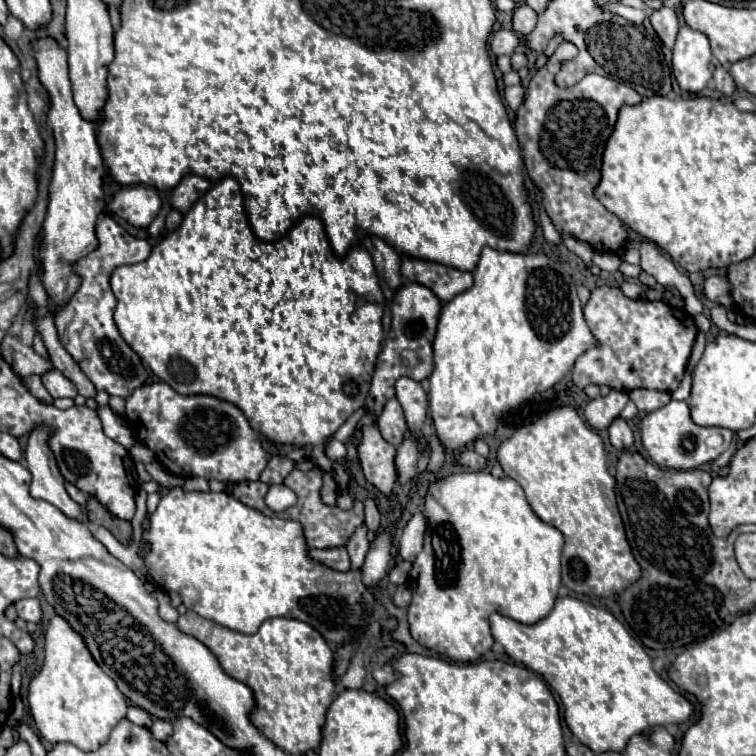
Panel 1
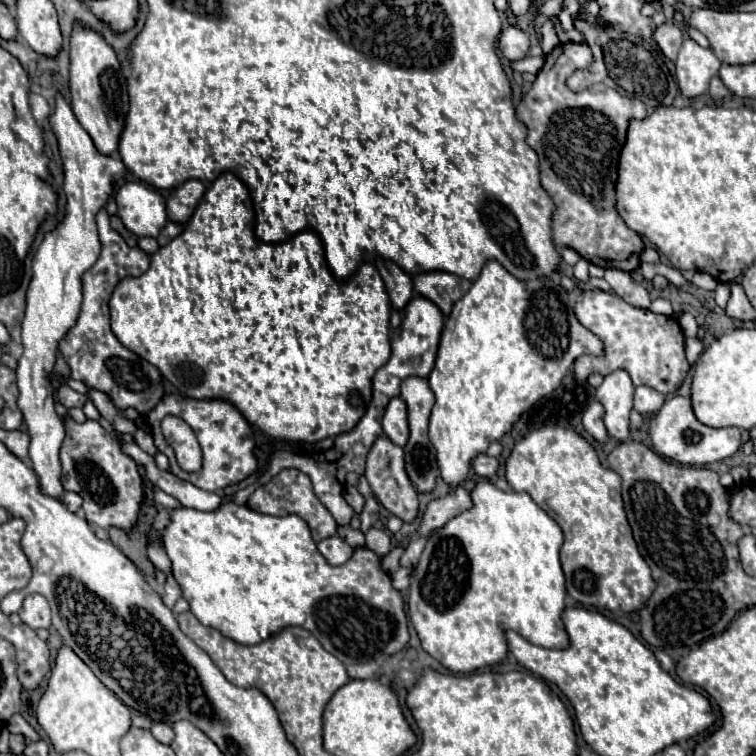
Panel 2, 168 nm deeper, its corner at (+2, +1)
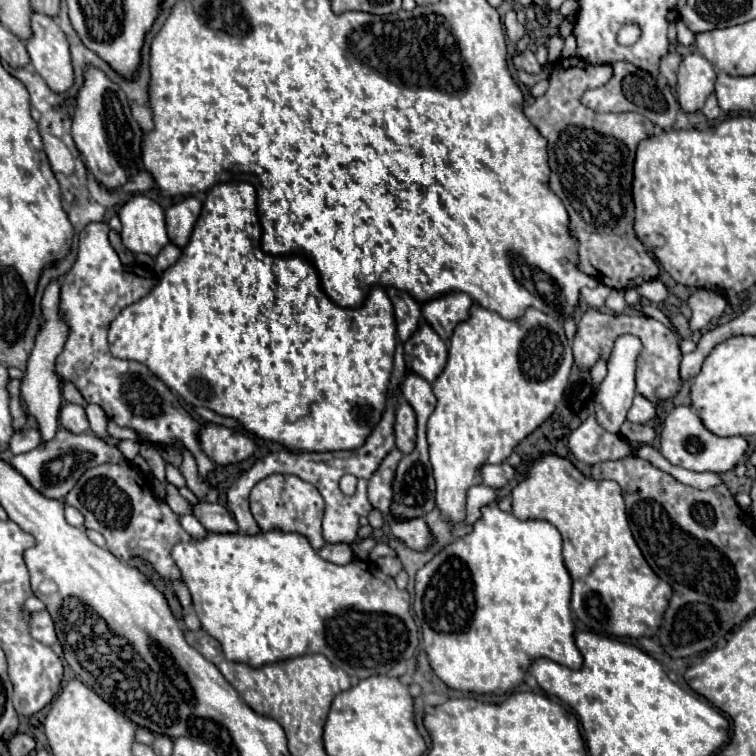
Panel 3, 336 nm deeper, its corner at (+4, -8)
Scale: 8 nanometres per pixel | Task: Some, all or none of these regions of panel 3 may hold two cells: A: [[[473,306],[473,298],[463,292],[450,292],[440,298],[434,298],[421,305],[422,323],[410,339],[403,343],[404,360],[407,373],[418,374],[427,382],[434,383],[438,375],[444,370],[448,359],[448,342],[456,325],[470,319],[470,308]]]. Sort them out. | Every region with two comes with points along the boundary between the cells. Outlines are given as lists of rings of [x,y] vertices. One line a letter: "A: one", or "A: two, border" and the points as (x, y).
A: two, border (422, 321), (424, 320), (447, 342)

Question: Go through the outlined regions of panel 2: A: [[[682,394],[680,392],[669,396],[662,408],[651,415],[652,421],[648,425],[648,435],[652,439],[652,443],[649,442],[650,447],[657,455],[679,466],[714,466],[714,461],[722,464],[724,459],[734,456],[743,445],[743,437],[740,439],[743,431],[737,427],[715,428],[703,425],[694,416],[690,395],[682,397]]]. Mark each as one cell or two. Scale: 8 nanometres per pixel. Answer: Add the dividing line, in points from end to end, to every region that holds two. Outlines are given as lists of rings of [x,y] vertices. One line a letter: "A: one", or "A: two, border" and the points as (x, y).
A: one

